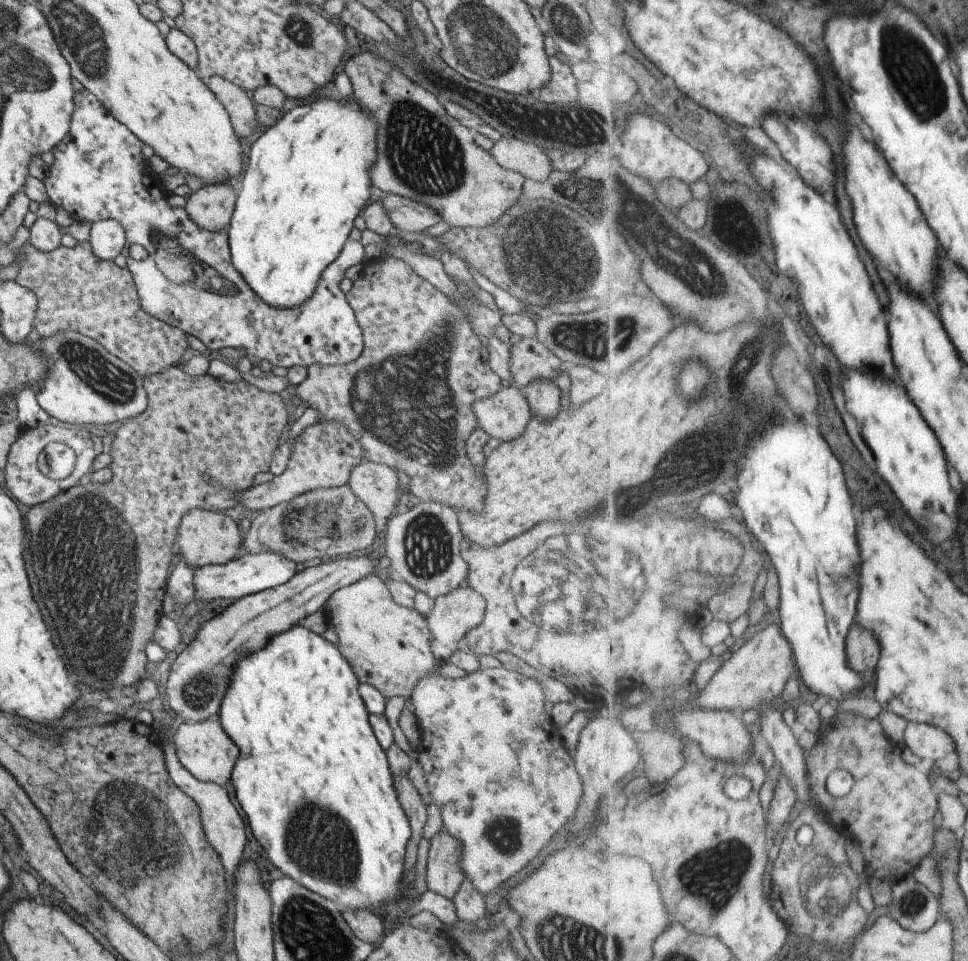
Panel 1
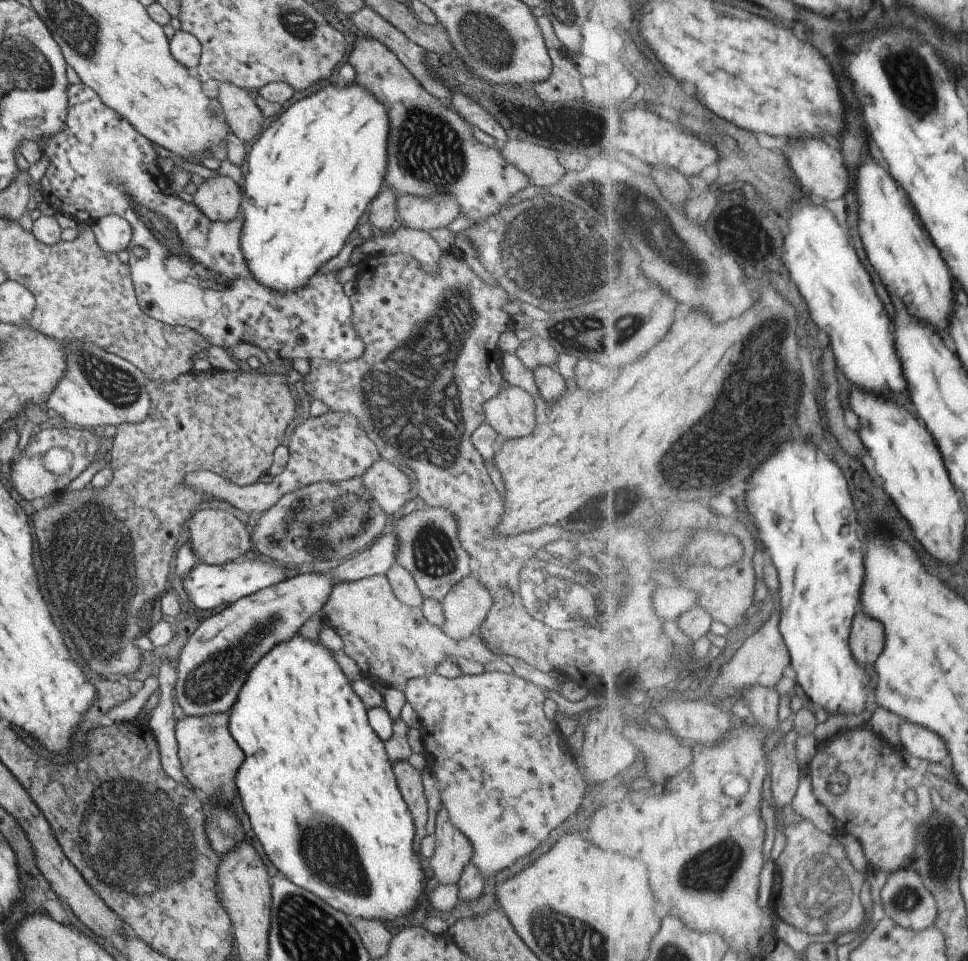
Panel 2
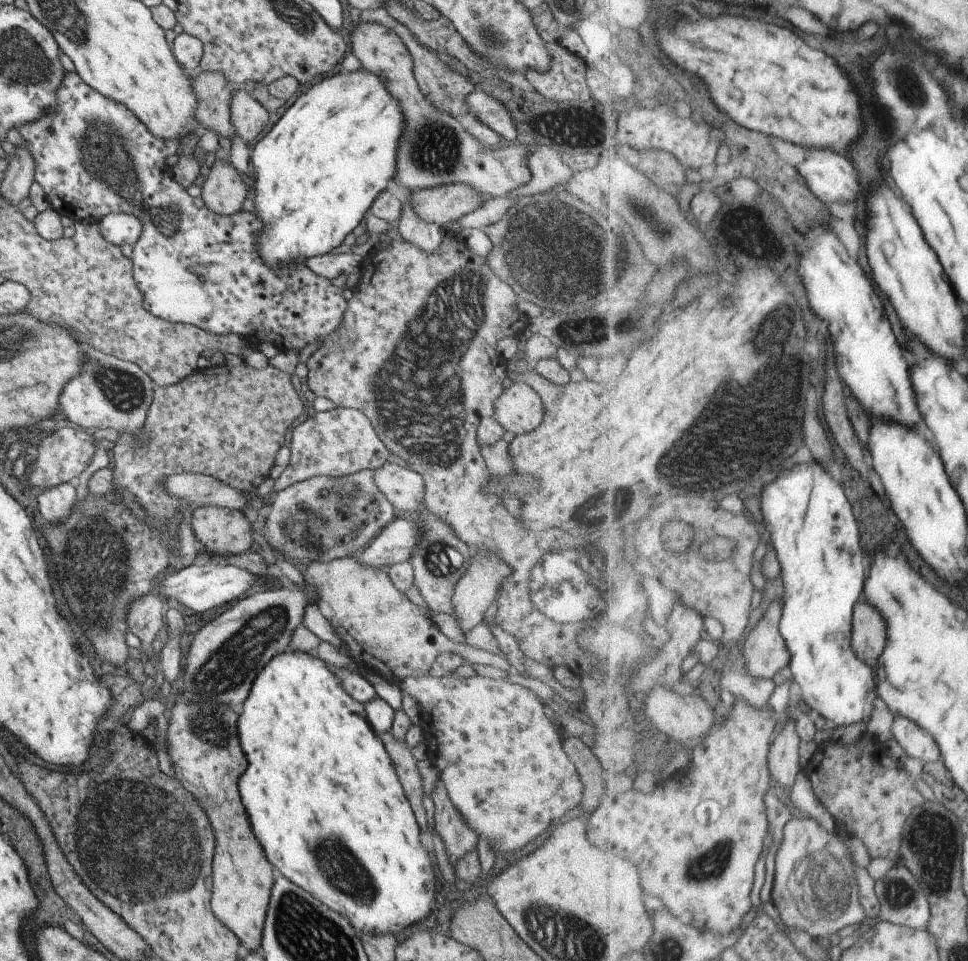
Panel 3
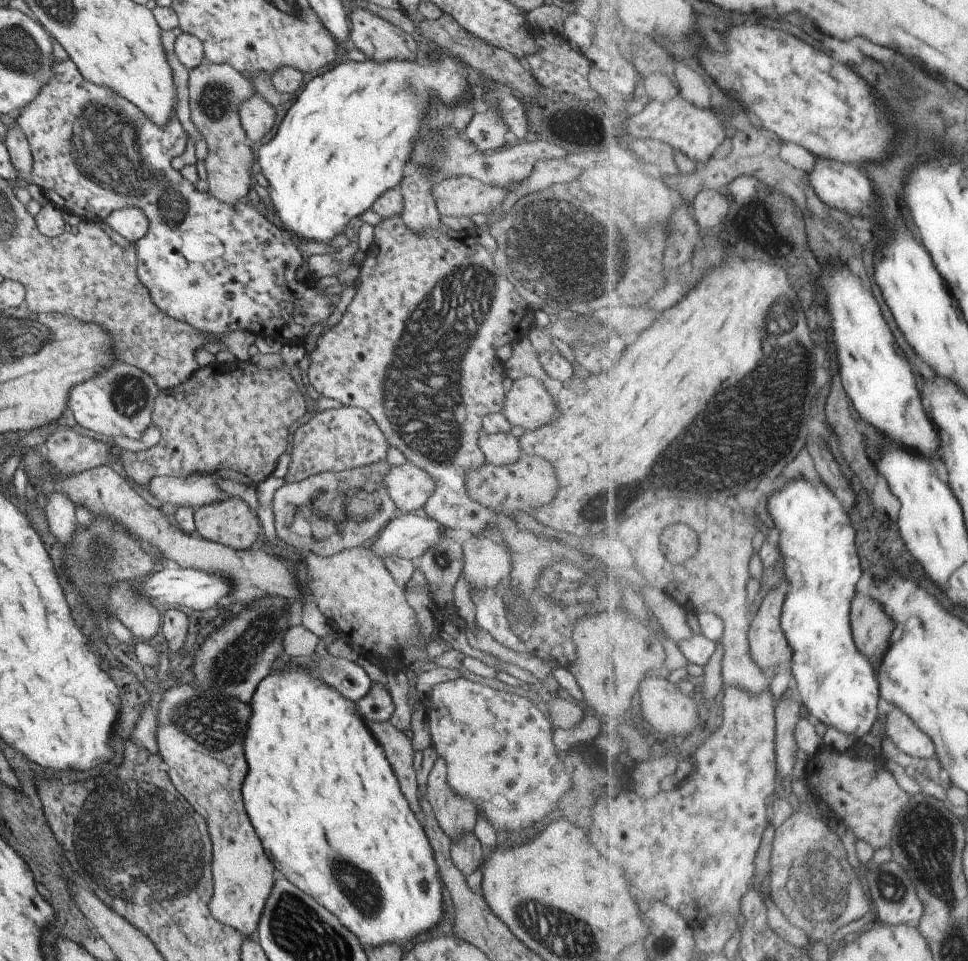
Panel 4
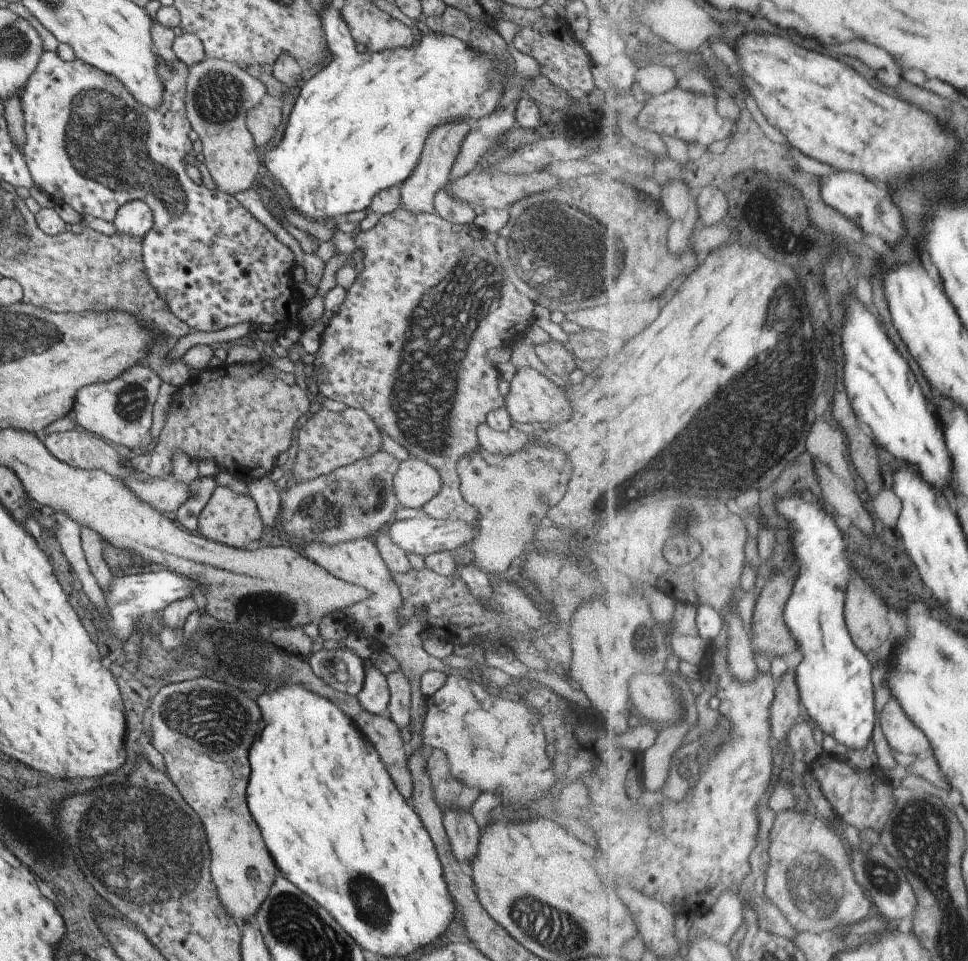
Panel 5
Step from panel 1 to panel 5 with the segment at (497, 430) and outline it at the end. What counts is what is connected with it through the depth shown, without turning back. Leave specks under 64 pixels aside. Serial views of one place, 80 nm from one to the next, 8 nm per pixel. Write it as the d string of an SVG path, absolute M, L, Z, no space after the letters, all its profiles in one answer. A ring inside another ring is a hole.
M527 367L523 370L517 370L511 377L504 406L509 413L511 422L523 422L523 424L539 422L545 426L545 422L553 422L553 418L559 414L559 410L563 410L565 420L571 416L571 410L569 410L569 404L567 404L567 397L564 392L565 389L557 387L540 372Z

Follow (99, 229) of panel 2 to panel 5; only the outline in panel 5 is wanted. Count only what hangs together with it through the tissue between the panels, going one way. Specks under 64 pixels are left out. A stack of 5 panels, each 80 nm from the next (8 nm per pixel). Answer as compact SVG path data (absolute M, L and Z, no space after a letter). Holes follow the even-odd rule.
M139 199L126 202L116 210L112 225L117 231L143 238L152 225L151 209Z

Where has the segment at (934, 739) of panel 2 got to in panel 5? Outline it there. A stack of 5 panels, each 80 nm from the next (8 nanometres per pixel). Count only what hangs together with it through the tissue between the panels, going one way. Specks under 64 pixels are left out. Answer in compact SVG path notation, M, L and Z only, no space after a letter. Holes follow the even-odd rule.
M892 694L878 719L882 734L893 751L917 755L931 749L932 742L928 735L907 716L900 702Z

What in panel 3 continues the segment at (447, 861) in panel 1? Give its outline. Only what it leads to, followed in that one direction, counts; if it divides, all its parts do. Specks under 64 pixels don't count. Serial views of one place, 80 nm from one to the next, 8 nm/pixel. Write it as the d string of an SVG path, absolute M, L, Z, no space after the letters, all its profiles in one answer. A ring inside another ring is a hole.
M439 776L434 782L430 798L434 806L434 829L441 837L448 859L454 868L454 862L459 857L475 849L476 834L462 821L458 810L454 809Z

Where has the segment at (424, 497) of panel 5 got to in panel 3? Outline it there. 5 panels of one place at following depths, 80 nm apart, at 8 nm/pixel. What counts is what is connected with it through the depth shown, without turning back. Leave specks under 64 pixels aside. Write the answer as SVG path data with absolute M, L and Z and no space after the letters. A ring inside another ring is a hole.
M387 461L383 466L374 469L373 480L396 515L413 512L424 500L423 479L408 466L399 466Z

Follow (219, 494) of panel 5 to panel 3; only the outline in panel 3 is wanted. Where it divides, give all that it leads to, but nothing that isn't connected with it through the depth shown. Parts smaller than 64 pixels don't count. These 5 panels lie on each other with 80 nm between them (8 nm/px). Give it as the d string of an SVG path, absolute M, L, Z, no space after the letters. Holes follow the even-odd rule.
M197 507L190 520L199 547L222 555L238 555L255 548L249 526L241 510L225 507Z

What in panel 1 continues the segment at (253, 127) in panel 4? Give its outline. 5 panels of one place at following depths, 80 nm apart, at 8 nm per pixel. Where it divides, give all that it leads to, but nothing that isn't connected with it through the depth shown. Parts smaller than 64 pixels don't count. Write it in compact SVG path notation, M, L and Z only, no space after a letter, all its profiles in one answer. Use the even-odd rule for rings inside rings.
M212 76L208 80L206 87L215 95L221 106L224 106L237 138L253 139L258 134L258 122L251 94L220 76Z

